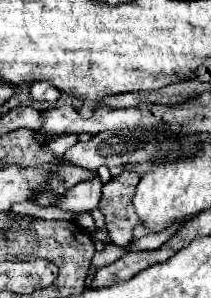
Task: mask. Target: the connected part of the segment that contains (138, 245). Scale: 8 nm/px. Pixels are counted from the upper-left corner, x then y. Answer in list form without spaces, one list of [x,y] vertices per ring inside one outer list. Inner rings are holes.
[[[174,225],[174,227],[166,229],[166,235],[146,235],[146,237],[140,237],[140,239],[132,241],[130,247],[126,247],[126,253],[140,253],[140,251],[148,251],[148,249],[158,249],[174,235],[180,226]]]

